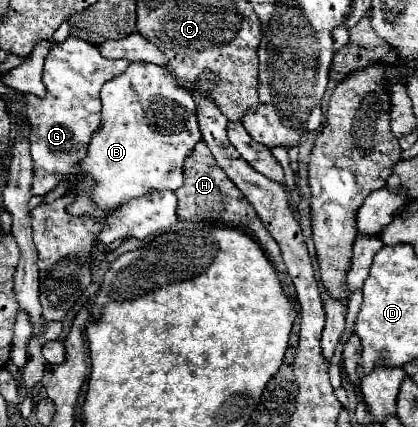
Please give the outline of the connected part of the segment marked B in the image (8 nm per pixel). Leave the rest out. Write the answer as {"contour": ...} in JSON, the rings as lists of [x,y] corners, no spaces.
{"contour":[[[138,61],[130,63],[122,75],[104,83],[100,91],[102,123],[92,133],[88,153],[80,161],[80,169],[84,173],[80,179],[80,189],[90,195],[96,209],[112,213],[134,197],[144,197],[150,195],[152,191],[162,191],[162,189],[174,191],[182,185],[182,163],[194,149],[194,145],[202,139],[202,135],[198,129],[196,105],[192,101],[192,95],[178,81],[180,79],[172,75],[166,67]]]}

